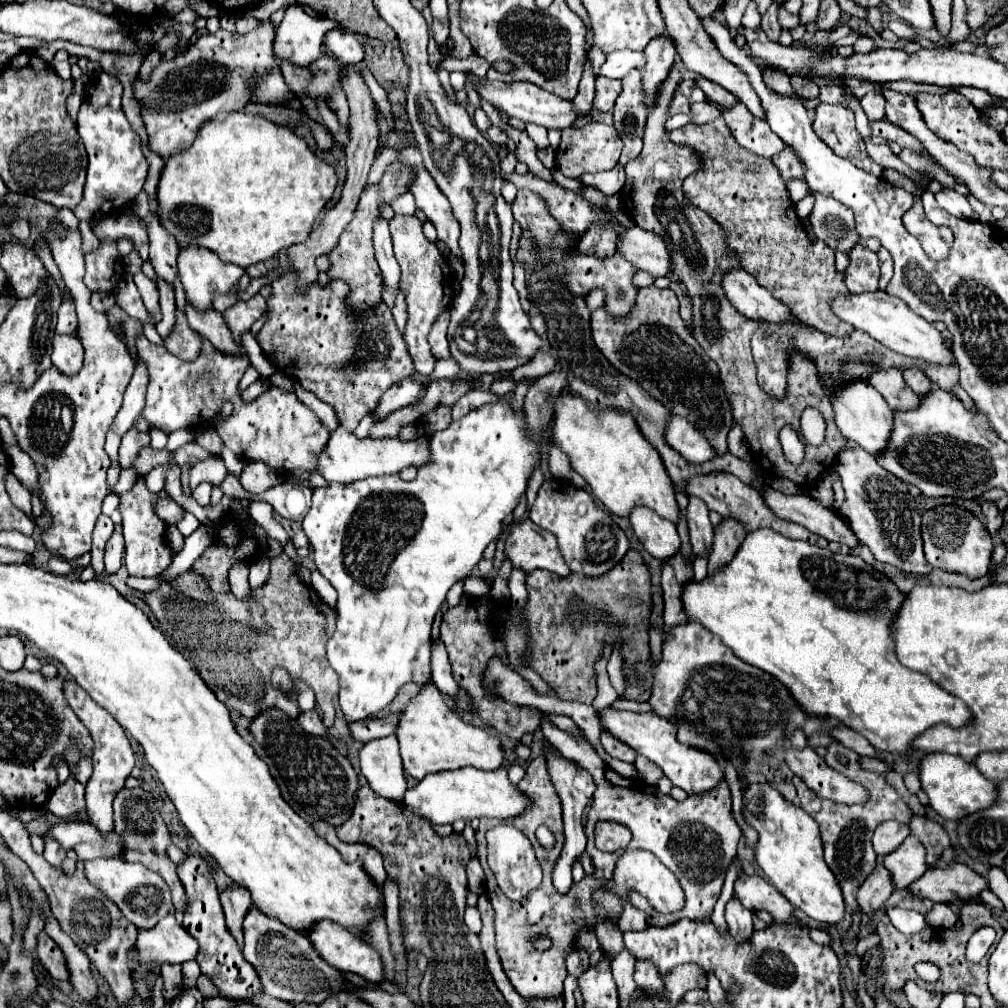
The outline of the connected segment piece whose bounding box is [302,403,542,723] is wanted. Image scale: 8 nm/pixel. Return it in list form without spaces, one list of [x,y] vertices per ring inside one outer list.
[[[490,403],[486,407],[478,407],[476,411],[470,411],[464,419],[450,423],[448,429],[436,431],[430,439],[430,461],[424,463],[424,467],[418,469],[418,477],[414,481],[402,481],[400,475],[382,475],[382,477],[370,477],[360,479],[354,483],[330,483],[326,487],[314,489],[312,507],[308,515],[302,521],[302,529],[314,549],[314,563],[320,575],[324,575],[332,587],[338,591],[338,605],[336,605],[336,631],[332,639],[328,641],[328,661],[334,667],[334,671],[340,675],[340,709],[344,711],[344,717],[348,723],[366,719],[372,713],[382,711],[398,693],[398,689],[404,683],[416,683],[426,685],[432,679],[432,641],[430,641],[430,627],[440,611],[442,603],[446,601],[448,589],[466,579],[474,565],[482,559],[482,553],[490,541],[494,541],[500,535],[502,521],[508,513],[514,511],[514,507],[520,501],[520,495],[526,491],[528,477],[538,463],[542,453],[542,441],[530,441],[524,433],[524,419],[520,411],[512,411],[510,405],[502,403]]]

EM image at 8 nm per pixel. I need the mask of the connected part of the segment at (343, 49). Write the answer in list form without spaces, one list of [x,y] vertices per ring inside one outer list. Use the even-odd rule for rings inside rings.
[[[330,29],[324,37],[324,47],[332,51],[334,57],[344,65],[360,63],[364,59],[360,41],[356,39],[354,33],[348,33],[346,29]]]

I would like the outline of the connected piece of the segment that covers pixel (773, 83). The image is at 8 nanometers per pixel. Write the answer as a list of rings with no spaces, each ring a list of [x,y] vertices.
[[[764,69],[764,83],[768,83],[768,87],[772,87],[772,91],[778,91],[778,95],[792,95],[792,97],[798,97],[794,91],[792,91],[792,85],[790,85],[790,77],[782,71],[776,71],[776,69]]]

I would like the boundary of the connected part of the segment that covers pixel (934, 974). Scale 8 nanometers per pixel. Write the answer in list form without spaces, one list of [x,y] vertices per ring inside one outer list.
[[[918,963],[916,965],[916,973],[926,983],[934,983],[940,977],[940,969],[934,967],[934,963]]]

